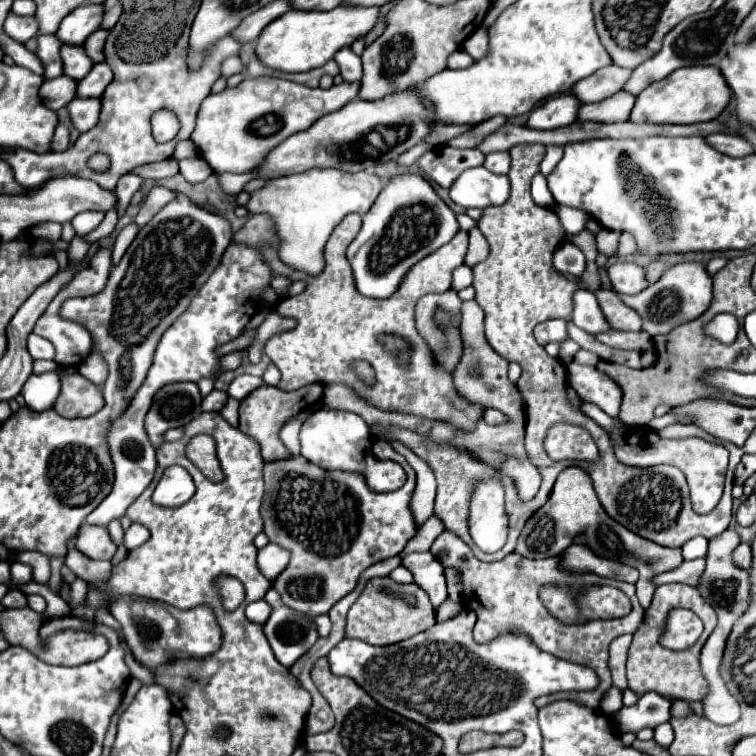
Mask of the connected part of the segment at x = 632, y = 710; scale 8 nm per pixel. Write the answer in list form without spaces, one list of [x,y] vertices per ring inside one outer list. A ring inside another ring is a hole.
[[[645,693],[639,697],[639,701],[631,707],[623,707],[617,715],[613,715],[613,723],[617,725],[619,733],[637,733],[643,727],[655,729],[661,723],[667,723],[671,719],[669,715],[671,701],[665,697],[659,697],[657,693]]]

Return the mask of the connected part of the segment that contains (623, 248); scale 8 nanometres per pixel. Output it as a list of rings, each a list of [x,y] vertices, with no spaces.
[[[623,233],[623,235],[621,235],[621,241],[619,241],[617,255],[633,255],[633,253],[637,253],[635,237],[633,237],[631,233]]]

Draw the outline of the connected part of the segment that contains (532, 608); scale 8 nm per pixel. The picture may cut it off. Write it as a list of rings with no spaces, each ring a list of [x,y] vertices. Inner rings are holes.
[[[443,531],[435,539],[435,543],[431,545],[431,553],[441,561],[441,565],[455,567],[461,571],[463,605],[467,609],[473,609],[479,617],[475,631],[473,631],[473,637],[477,643],[493,641],[501,633],[525,633],[541,651],[561,657],[565,661],[577,663],[577,665],[591,667],[599,677],[599,685],[593,691],[577,691],[577,693],[571,691],[571,695],[577,697],[577,701],[581,701],[581,705],[599,707],[599,699],[611,687],[611,673],[607,667],[609,643],[619,635],[635,633],[643,621],[643,609],[635,597],[635,585],[623,583],[623,581],[611,581],[611,579],[605,579],[605,577],[599,577],[593,573],[573,575],[573,573],[561,571],[557,567],[559,557],[533,561],[533,559],[521,557],[517,553],[511,553],[501,561],[483,563],[473,555],[473,551],[455,533],[449,533],[449,531]],[[545,585],[561,585],[573,592],[578,592],[590,585],[617,587],[623,593],[627,593],[627,597],[631,599],[631,613],[617,619],[605,619],[605,621],[595,619],[595,621],[585,621],[581,625],[565,625],[565,623],[557,621],[539,599],[539,589]]]

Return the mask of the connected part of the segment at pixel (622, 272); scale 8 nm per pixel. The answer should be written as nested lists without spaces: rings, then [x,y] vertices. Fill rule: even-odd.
[[[615,263],[607,271],[609,271],[609,279],[613,279],[615,293],[635,295],[649,285],[645,277],[645,269],[635,263]]]

